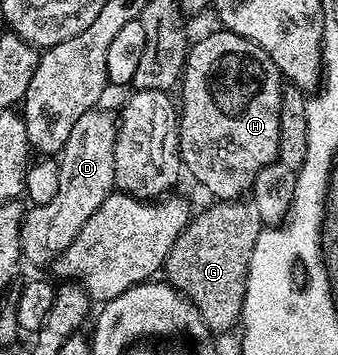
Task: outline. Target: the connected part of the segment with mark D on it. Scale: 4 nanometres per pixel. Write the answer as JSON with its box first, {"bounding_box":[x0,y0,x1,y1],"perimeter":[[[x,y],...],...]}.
{"bounding_box":[22,109,118,265],"perimeter":[[[91,109],[77,120],[66,144],[59,153],[59,190],[55,198],[39,206],[30,207],[22,222],[22,257],[37,265],[52,265],[56,257],[73,242],[81,226],[104,204],[115,188],[113,154],[116,148],[118,125],[112,114]]]}

